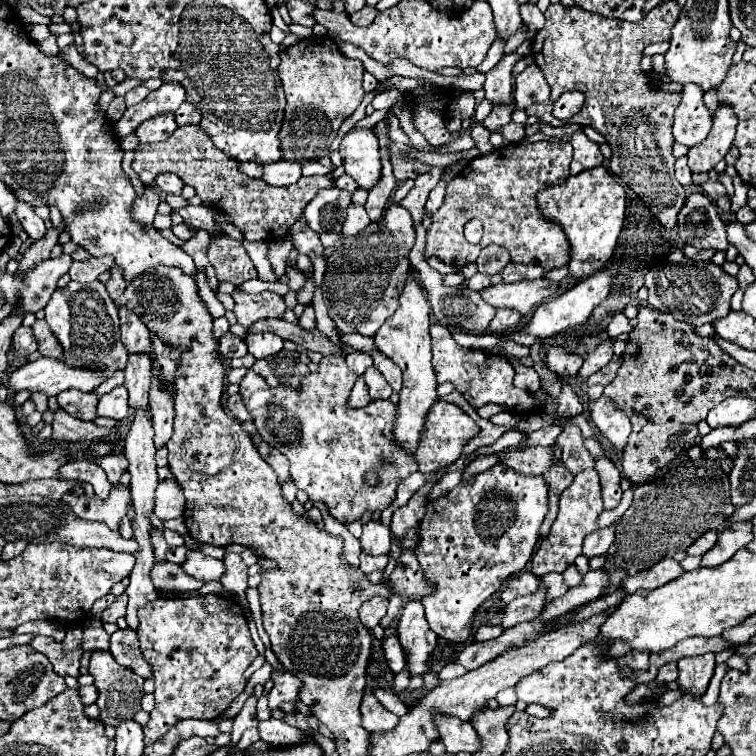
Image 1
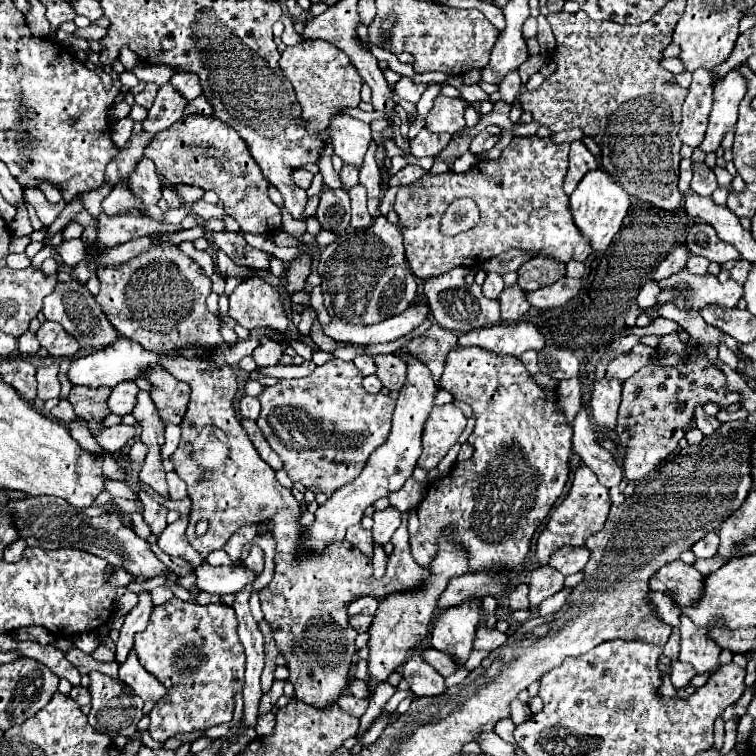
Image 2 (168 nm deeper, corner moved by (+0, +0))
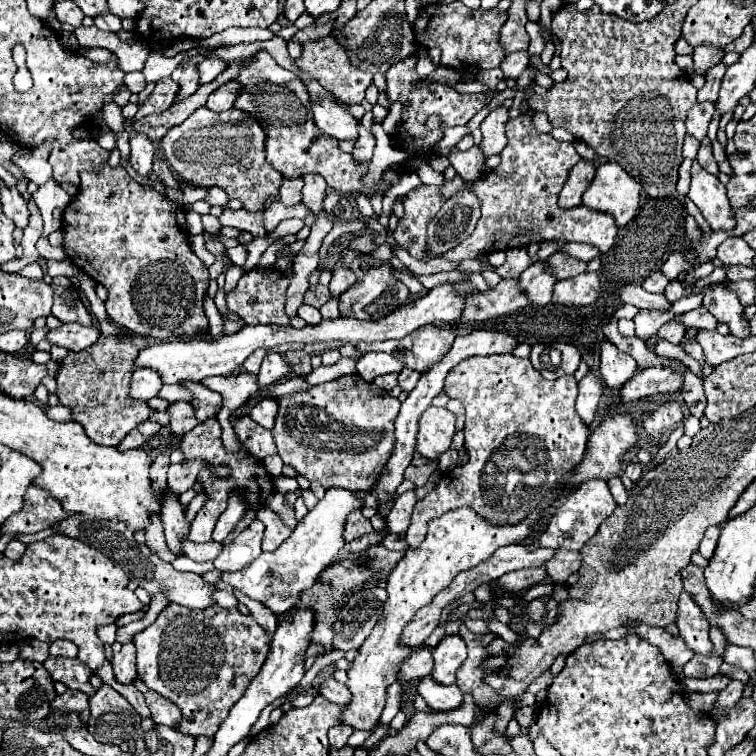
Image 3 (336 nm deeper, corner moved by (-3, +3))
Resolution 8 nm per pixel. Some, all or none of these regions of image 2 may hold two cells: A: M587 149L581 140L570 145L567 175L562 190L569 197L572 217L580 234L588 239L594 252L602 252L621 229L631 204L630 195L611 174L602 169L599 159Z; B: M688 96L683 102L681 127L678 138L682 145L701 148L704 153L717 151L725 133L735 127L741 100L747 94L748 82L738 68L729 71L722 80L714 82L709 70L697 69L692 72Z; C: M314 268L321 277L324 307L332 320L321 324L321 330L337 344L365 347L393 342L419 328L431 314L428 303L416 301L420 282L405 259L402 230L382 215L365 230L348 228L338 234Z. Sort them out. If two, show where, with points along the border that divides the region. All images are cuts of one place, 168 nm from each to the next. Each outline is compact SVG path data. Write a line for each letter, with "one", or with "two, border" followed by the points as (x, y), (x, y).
A: two, border (600, 166), (591, 169), (578, 182), (570, 193), (570, 197)
B: two, border (714, 82), (707, 126), (699, 146)
C: two, border (415, 301), (403, 311), (370, 324), (354, 324), (341, 321), (338, 318), (332, 321)

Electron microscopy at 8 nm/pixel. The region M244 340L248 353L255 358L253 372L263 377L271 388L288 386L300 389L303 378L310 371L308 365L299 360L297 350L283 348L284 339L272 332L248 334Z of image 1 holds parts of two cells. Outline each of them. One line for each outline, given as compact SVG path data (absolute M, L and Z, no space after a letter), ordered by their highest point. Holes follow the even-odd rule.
M272 332L248 334L244 340L248 353L252 354L255 359L268 358L284 347L284 339Z
M282 348L268 358L255 359L252 369L263 377L271 388L288 386L299 390L303 378L310 374L307 366L299 360L297 350Z

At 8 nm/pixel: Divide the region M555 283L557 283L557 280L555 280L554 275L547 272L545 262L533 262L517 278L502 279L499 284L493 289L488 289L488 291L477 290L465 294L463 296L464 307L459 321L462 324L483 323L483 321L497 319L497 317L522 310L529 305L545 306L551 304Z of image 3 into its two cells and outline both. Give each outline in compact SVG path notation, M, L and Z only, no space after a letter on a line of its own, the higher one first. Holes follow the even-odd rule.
M533 262L517 278L517 286L520 292L526 295L531 306L551 304L554 284L557 280L554 275L547 272L545 262Z
M518 278L502 279L493 289L465 294L459 321L462 324L483 323L529 306L528 298L520 292L517 282Z

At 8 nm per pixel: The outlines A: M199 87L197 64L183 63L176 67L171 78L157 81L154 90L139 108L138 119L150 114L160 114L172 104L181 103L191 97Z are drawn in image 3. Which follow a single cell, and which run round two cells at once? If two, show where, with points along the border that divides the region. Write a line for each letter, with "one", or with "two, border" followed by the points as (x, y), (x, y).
A: two, border (170, 78), (177, 84), (177, 93), (173, 98), (173, 103)

